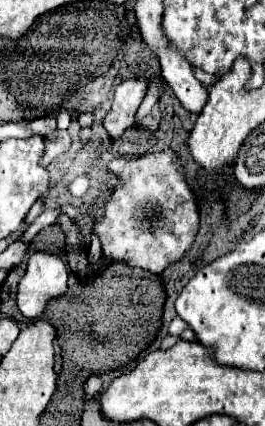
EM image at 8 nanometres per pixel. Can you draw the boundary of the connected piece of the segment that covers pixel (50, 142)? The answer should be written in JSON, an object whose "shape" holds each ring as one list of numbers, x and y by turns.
{"shape":[[55,131,44,137,45,153,40,161,41,166,49,166,61,153,67,152,72,144,71,138,67,131]]}

